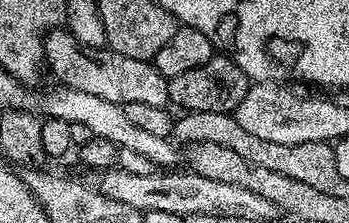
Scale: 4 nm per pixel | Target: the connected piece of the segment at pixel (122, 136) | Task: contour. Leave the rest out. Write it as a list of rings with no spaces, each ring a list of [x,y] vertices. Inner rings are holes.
[[[66,87],[54,88],[49,90],[43,97],[43,109],[47,117],[60,117],[71,125],[73,123],[81,123],[85,127],[89,127],[89,131],[93,131],[95,137],[109,139],[109,143],[119,147],[130,147],[131,150],[145,155],[145,159],[153,159],[153,163],[160,170],[171,171],[178,166],[175,165],[178,161],[180,164],[180,146],[174,140],[161,135],[148,134],[141,127],[134,126],[126,118],[123,106],[117,103],[109,103],[107,99],[97,99],[97,95],[88,95],[85,91],[77,91]]]

